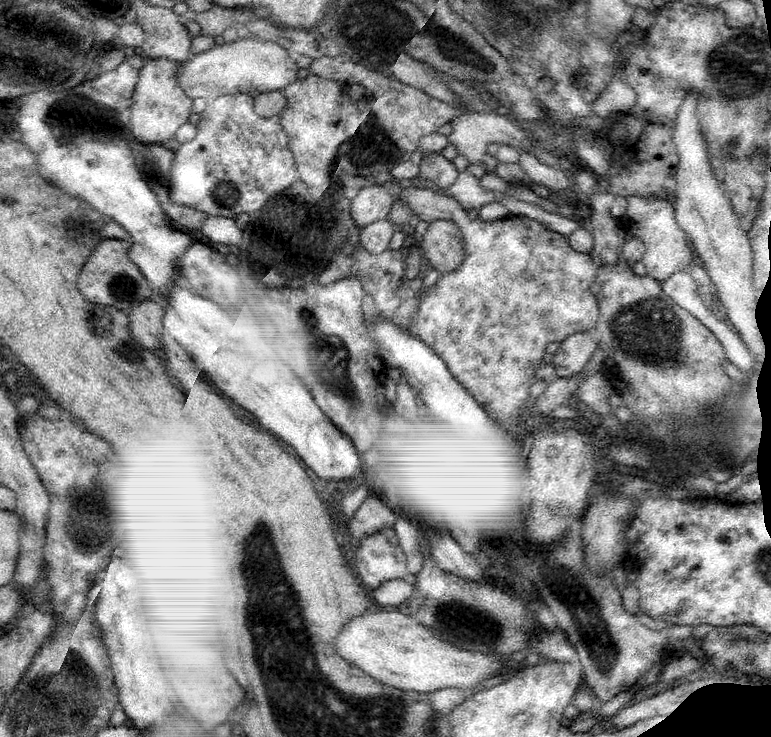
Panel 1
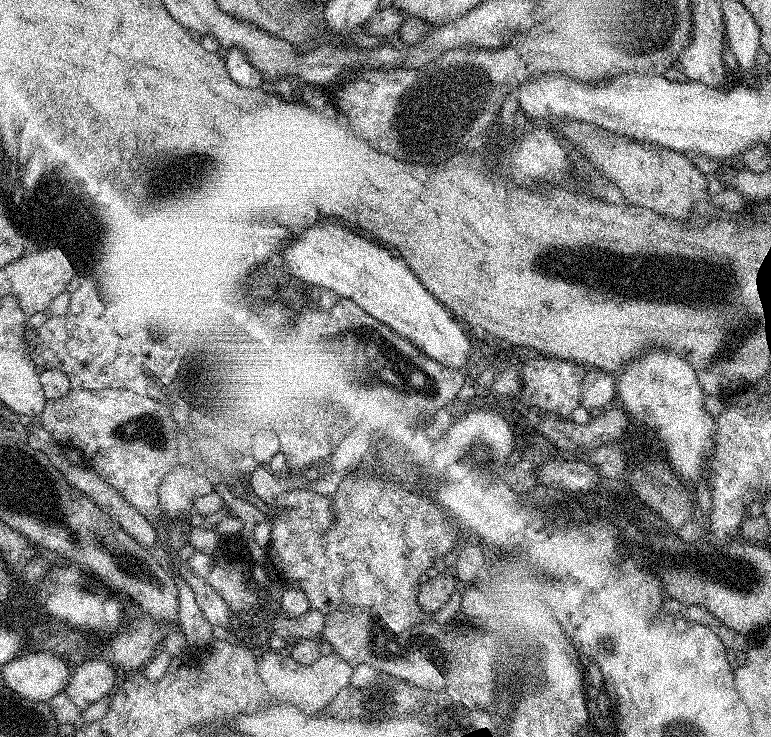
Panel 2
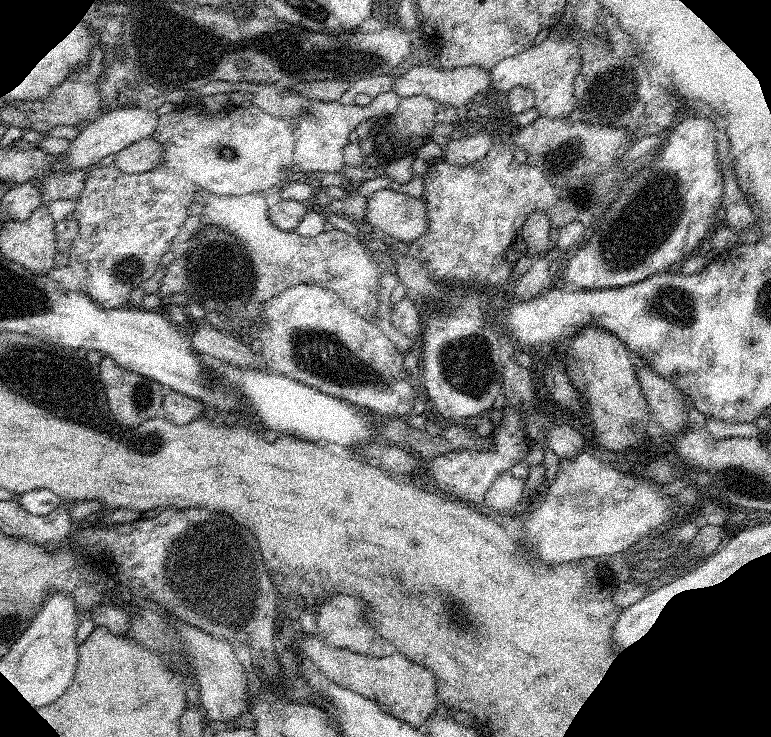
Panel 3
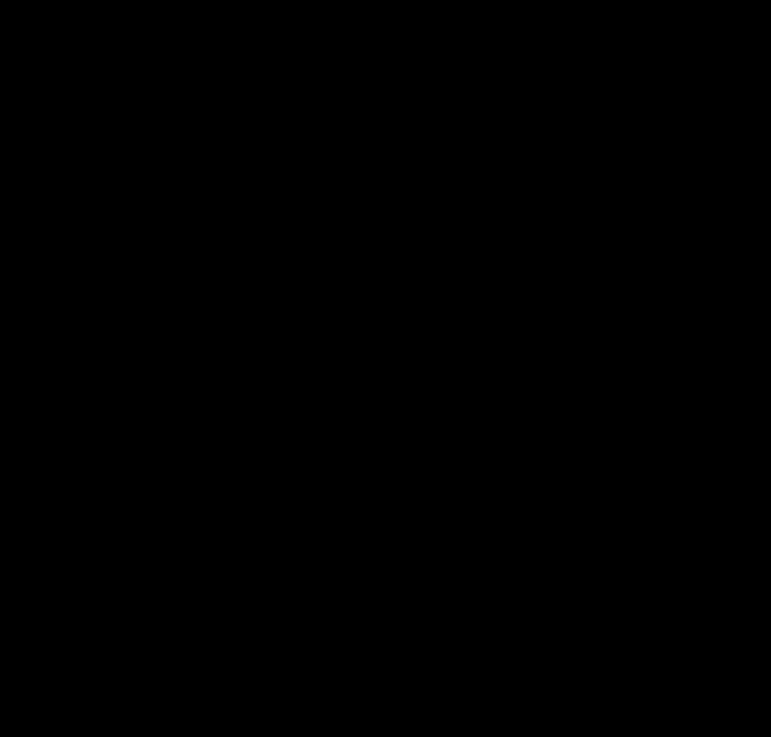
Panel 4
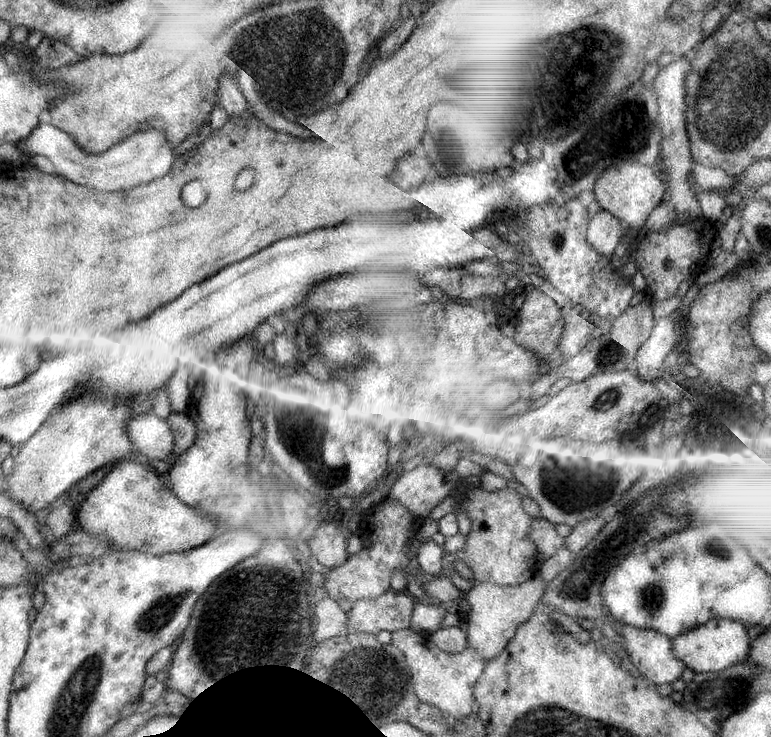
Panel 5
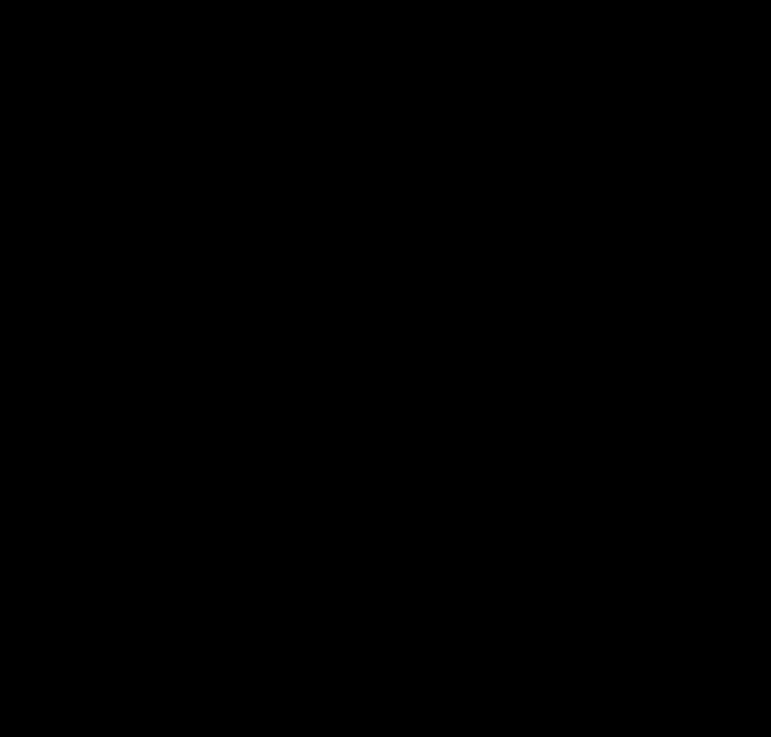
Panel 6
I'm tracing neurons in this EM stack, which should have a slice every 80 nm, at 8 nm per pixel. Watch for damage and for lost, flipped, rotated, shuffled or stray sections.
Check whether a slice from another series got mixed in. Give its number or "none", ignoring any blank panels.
none

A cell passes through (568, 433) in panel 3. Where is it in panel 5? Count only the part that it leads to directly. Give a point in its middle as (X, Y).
(152, 437)

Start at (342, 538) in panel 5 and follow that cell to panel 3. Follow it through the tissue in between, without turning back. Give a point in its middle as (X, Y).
(537, 230)

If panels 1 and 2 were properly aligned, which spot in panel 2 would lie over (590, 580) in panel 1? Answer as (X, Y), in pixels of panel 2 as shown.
(651, 580)

